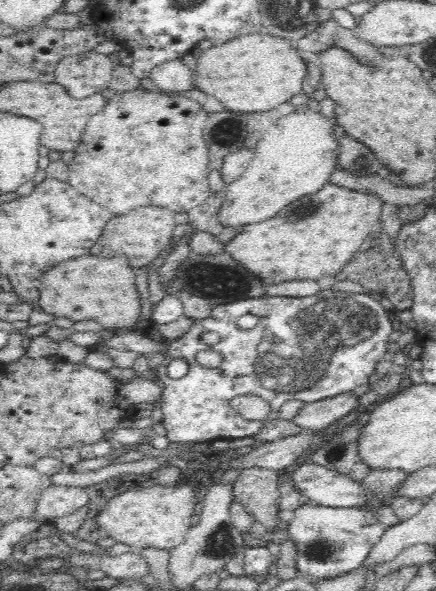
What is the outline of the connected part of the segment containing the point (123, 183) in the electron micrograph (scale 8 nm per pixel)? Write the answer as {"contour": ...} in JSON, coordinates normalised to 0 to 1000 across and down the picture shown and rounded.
{"contour":[[[323,146],[294,156],[266,157],[248,168],[239,183],[227,191],[213,193],[195,210],[183,244],[170,255],[170,271],[165,271],[158,279],[158,311],[206,338],[243,352],[259,365],[278,365],[330,349],[390,352],[401,362],[431,360],[436,355],[450,352],[450,349],[461,349],[484,328],[477,306],[477,298],[484,291],[479,284],[479,259],[472,237],[468,237],[468,213],[472,213],[472,203],[477,203],[477,190],[468,186],[463,178],[452,171],[429,166],[427,162],[401,162],[369,156],[367,152],[349,156],[339,154],[339,151],[328,151]]]}

